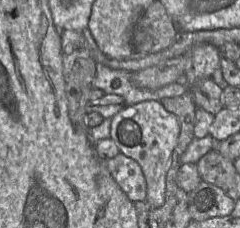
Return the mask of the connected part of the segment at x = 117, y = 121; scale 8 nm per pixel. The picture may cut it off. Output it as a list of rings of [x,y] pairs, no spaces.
[[[145,100],[133,105],[124,104],[111,119],[110,138],[122,154],[134,159],[141,167],[147,184],[147,198],[151,209],[165,203],[166,175],[171,156],[178,142],[180,123],[158,100]]]

